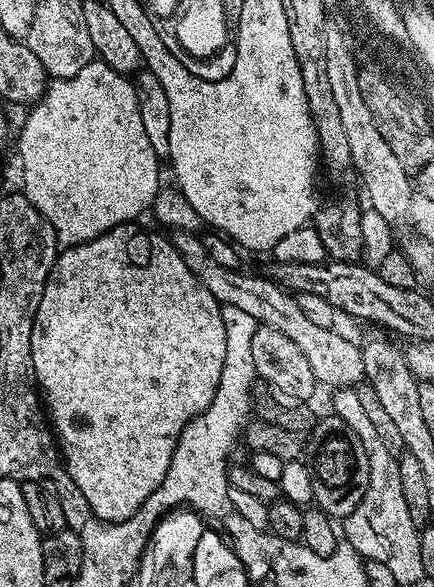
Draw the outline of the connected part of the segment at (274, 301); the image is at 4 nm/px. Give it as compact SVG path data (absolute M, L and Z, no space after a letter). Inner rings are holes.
M174 232L171 237L175 251L191 267L191 271L211 291L211 295L216 301L223 305L240 307L251 319L257 321L258 326L268 327L275 331L287 335L299 351L303 351L307 363L311 363L311 371L315 379L322 385L330 385L330 390L348 389L362 384L365 364L361 358L361 349L353 341L348 341L337 329L318 327L316 323L311 323L307 315L303 315L303 310L299 307L296 296L282 285L277 285L267 275L261 277L257 273L245 273L236 269L222 267L215 263L205 250L205 242L197 233Z

